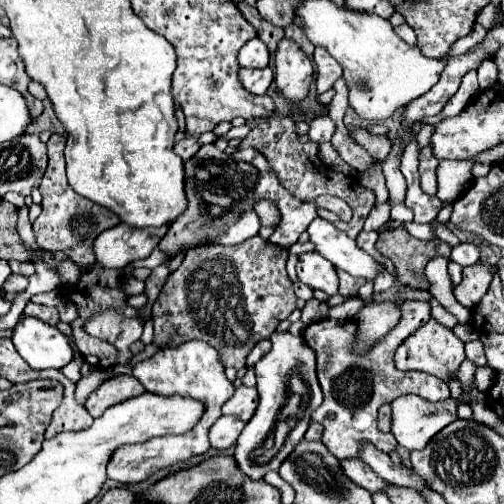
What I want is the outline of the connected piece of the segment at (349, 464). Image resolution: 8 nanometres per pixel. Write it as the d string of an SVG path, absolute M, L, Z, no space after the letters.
M347 460L347 462L341 462L341 466L343 466L343 470L345 470L345 474L355 482L355 484L359 484L359 486L363 486L365 490L369 490L369 492L383 492L389 484L383 480L383 478L379 478L363 460Z

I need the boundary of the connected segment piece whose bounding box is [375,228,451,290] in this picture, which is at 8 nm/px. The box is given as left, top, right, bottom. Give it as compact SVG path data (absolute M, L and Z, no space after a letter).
M393 228L391 234L379 234L375 250L395 262L397 282L417 290L429 290L431 284L425 278L425 266L435 256L449 258L451 246L433 238L417 240L405 228Z

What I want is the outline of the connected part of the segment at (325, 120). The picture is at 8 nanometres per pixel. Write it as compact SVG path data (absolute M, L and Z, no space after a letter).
M319 116L315 120L309 122L311 130L309 130L309 138L317 144L321 142L329 142L331 136L335 134L335 122L329 116Z

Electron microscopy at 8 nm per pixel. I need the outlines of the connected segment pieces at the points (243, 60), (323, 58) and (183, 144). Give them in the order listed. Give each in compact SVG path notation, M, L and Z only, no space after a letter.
M253 38L239 50L237 60L243 68L261 69L268 66L270 52L267 52L267 46L263 46L263 42L259 42L259 38Z
M317 46L315 48L315 64L317 64L317 92L325 92L329 90L335 80L343 74L339 62L335 62L335 58L331 54L327 54L325 48Z
M187 136L187 138L183 138L183 140L179 140L179 142L175 144L175 152L177 152L183 160L189 160L199 148L201 148L201 144L199 144L199 140L193 138L193 136Z

